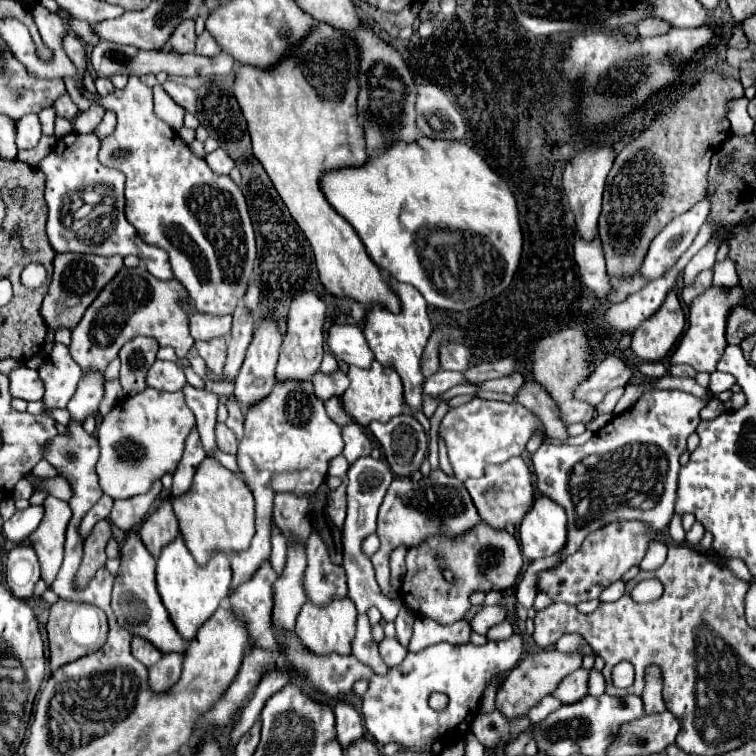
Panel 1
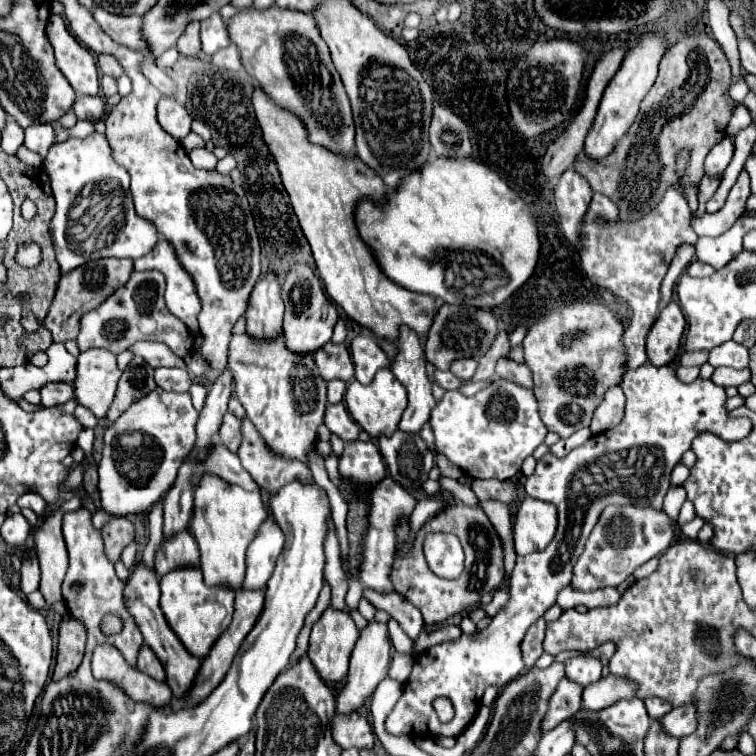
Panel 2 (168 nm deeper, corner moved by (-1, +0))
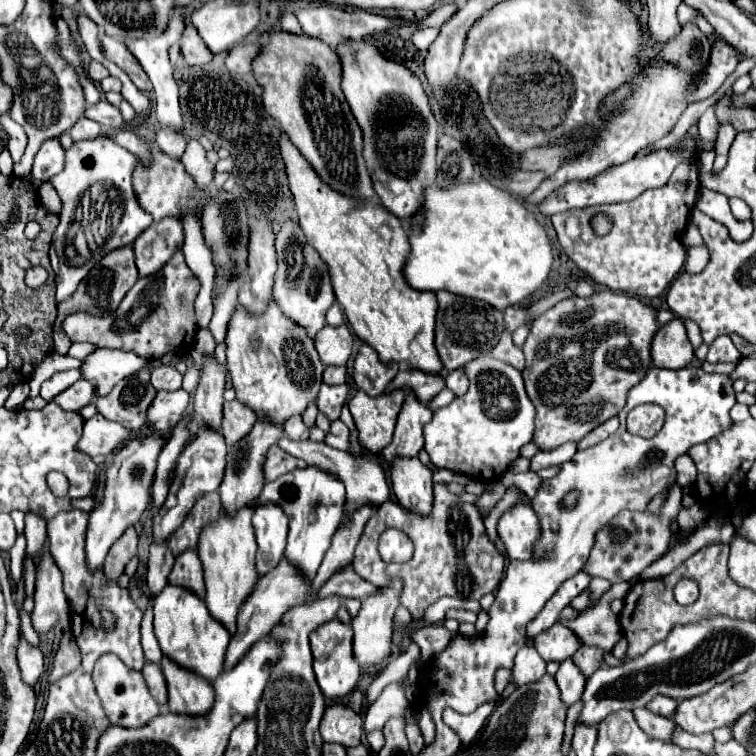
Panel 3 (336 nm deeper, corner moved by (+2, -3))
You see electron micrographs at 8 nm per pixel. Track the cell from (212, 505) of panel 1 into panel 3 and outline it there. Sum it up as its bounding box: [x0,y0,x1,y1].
[198,506,258,632]

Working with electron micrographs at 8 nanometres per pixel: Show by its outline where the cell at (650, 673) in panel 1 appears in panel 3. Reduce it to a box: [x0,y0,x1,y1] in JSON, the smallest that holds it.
[646,695,678,718]

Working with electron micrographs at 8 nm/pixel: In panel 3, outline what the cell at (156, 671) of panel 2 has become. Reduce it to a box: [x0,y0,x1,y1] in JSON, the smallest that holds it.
[142,662,168,706]

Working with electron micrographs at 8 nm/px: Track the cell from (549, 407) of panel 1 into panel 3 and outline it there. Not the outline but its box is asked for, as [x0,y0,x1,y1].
[492,332,524,370]

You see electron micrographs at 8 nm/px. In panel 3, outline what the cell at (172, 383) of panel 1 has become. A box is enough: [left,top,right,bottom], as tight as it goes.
[152,366,182,390]

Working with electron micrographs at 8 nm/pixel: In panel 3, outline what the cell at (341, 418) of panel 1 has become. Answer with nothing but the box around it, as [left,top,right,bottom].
[324,366,346,386]

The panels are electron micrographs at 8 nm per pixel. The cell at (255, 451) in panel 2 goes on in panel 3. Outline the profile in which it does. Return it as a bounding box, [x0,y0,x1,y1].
[264,444,306,482]

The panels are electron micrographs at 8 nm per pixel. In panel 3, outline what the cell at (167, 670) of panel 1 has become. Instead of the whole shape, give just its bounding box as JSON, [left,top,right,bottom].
[92,654,160,728]

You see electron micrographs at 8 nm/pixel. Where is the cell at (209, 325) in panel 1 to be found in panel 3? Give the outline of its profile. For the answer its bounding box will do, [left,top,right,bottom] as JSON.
[226,304,324,426]

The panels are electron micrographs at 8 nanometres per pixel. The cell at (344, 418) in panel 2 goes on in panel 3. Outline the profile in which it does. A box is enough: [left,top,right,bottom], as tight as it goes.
[316,384,348,422]

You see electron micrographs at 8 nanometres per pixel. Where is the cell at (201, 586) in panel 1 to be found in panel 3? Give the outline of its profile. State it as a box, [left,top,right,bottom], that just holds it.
[154,584,230,682]

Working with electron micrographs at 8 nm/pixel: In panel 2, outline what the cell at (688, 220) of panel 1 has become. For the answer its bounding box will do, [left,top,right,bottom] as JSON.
[705,137,733,175]

